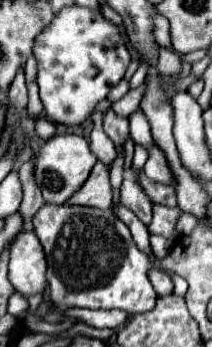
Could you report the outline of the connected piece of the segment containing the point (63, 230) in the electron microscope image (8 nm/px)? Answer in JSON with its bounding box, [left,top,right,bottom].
[32,204,156,314]

